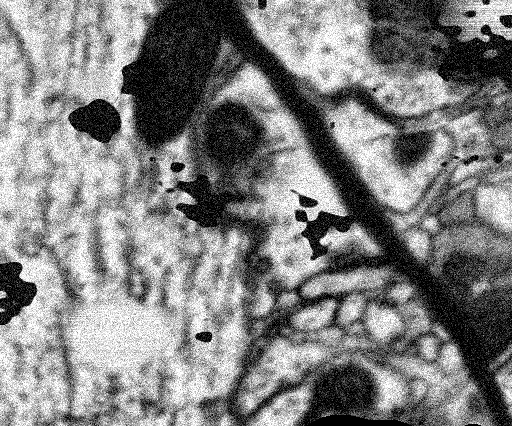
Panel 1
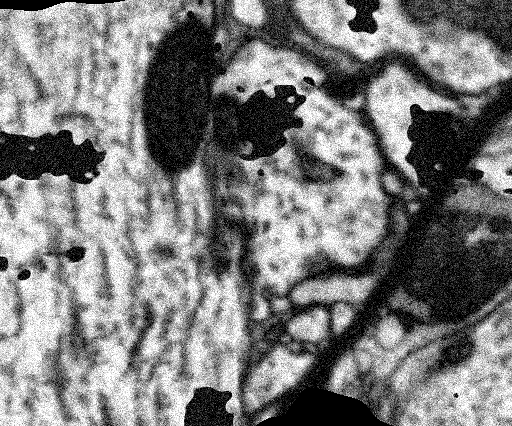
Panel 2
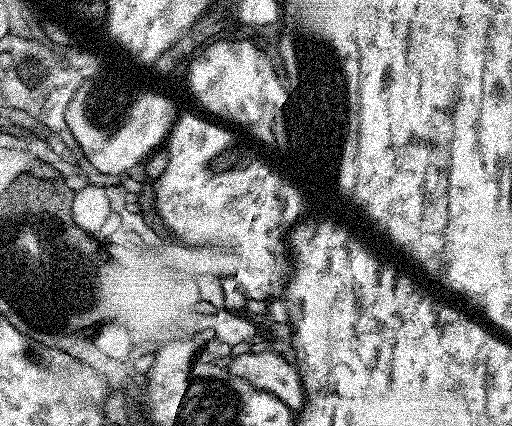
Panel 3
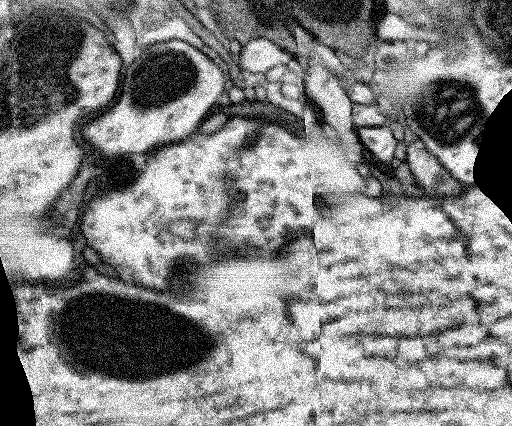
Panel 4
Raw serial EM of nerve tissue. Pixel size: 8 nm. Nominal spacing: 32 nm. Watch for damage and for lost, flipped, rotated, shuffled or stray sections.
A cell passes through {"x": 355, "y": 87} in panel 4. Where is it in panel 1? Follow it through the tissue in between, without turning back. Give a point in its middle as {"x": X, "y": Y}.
{"x": 383, "y": 324}

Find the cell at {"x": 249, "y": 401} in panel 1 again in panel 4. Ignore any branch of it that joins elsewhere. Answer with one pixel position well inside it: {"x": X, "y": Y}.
{"x": 427, "y": 169}

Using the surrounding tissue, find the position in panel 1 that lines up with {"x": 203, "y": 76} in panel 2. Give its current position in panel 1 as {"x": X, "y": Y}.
{"x": 203, "y": 47}

